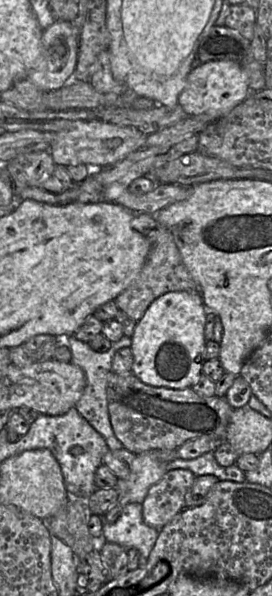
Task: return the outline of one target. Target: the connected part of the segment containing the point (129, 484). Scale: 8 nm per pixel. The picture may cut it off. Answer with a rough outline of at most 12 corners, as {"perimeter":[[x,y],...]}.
{"perimeter":[[152,451],[136,455],[118,479],[120,503],[142,504],[168,471]]}

